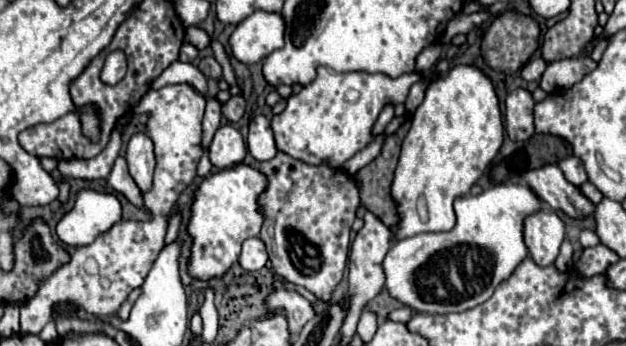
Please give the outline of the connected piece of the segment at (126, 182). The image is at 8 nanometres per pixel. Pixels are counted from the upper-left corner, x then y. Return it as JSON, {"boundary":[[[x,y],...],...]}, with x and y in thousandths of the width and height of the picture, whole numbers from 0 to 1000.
{"boundary":[[[196,448],[187,454],[184,483],[181,483],[177,506],[171,512],[171,540],[177,540],[177,546],[184,546],[187,558],[200,564],[212,592],[228,598],[225,552],[222,552],[222,540],[216,535],[216,523],[212,523],[209,506],[206,506],[206,494],[203,494],[203,465],[200,465]]]}

